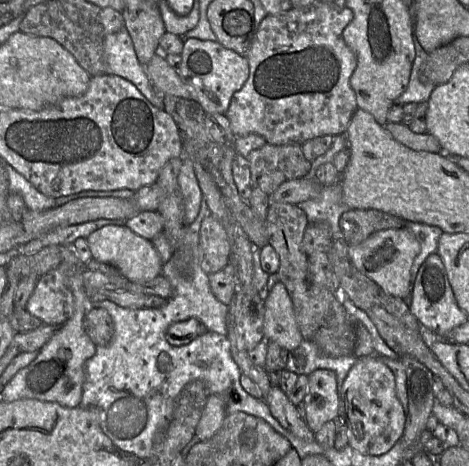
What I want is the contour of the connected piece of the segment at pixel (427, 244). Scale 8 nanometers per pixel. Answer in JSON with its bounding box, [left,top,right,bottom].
[404,221,443,306]

